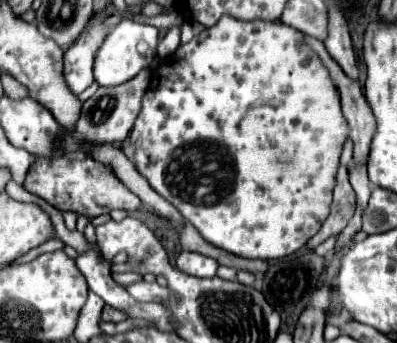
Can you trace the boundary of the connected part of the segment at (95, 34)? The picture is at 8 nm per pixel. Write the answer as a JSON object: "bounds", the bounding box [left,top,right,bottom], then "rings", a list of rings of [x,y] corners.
{"bounds":[64,23,108,95],"rings":[[[100,23],[92,27],[88,33],[82,33],[80,39],[64,53],[64,79],[74,95],[80,95],[84,89],[92,85],[94,53],[106,35],[108,35],[108,29]]]}

